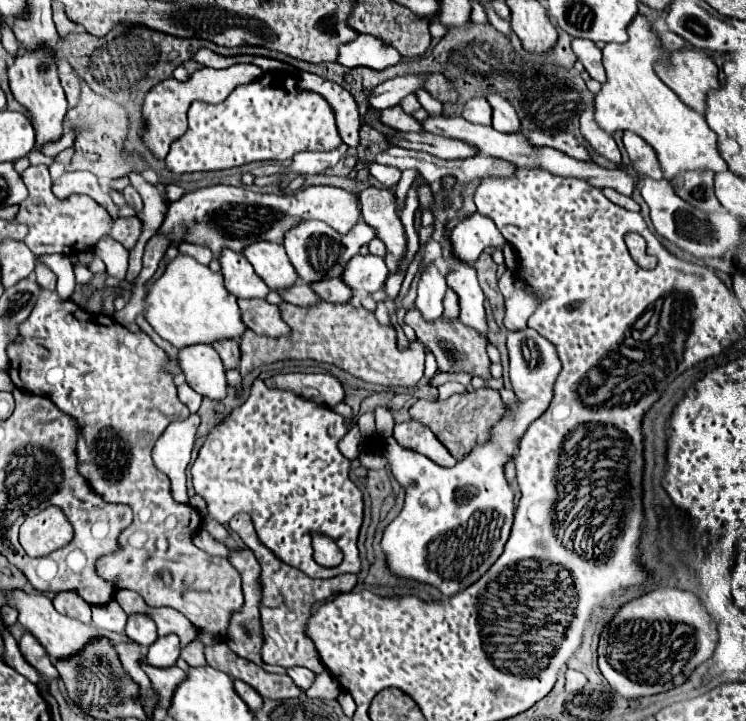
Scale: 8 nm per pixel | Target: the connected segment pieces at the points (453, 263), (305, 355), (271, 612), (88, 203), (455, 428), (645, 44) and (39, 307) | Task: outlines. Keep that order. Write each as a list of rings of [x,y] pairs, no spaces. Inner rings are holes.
[[[449,239],[441,241],[443,245],[443,255],[449,267],[447,273],[447,285],[459,295],[459,307],[461,307],[461,323],[475,329],[479,335],[483,335],[489,341],[489,325],[487,325],[487,317],[485,317],[485,295],[477,283],[477,275],[473,267],[465,267],[463,263],[457,263],[457,259],[453,259],[453,253],[449,251]]]
[[[321,301],[317,307],[297,307],[281,303],[281,315],[285,323],[293,329],[291,337],[269,339],[259,337],[253,331],[247,331],[241,337],[241,365],[239,373],[247,375],[249,371],[285,359],[315,359],[323,363],[333,363],[353,377],[359,377],[367,383],[381,387],[415,387],[423,377],[425,351],[417,341],[409,343],[407,351],[397,349],[397,333],[393,327],[379,325],[375,315],[365,309],[355,309],[349,303],[337,305]]]
[[[237,515],[233,521],[233,529],[241,535],[247,547],[253,549],[257,561],[261,561],[261,577],[263,577],[263,605],[261,605],[261,623],[263,623],[263,651],[261,657],[269,665],[283,665],[283,667],[295,667],[303,665],[309,667],[315,673],[321,673],[325,665],[321,665],[321,659],[317,655],[317,649],[311,641],[311,637],[305,633],[307,623],[311,619],[311,607],[315,601],[323,601],[335,593],[351,591],[357,583],[357,575],[337,575],[331,579],[313,579],[307,577],[297,567],[291,567],[283,563],[279,557],[273,555],[257,537],[253,523],[249,515]]]
[[[35,148],[28,155],[30,164],[37,167],[29,167],[23,173],[23,181],[29,189],[29,197],[25,203],[19,205],[17,221],[25,223],[29,227],[29,233],[25,237],[25,245],[31,249],[33,255],[41,253],[65,253],[65,255],[77,255],[79,251],[93,249],[101,237],[109,235],[125,249],[133,249],[139,235],[141,235],[141,219],[137,215],[133,217],[121,217],[121,219],[111,219],[107,209],[93,201],[87,195],[71,195],[67,199],[59,199],[51,191],[51,177],[49,177],[49,167],[54,157],[47,157]]]
[[[465,391],[461,395],[453,395],[447,401],[427,401],[427,399],[419,399],[417,403],[411,405],[409,409],[411,419],[423,423],[425,427],[429,427],[435,437],[449,449],[449,453],[461,461],[467,453],[471,453],[473,447],[489,443],[489,435],[491,429],[501,421],[501,417],[505,417],[507,405],[503,403],[499,391]]]
[[[637,13],[627,25],[629,39],[625,43],[609,43],[603,47],[603,67],[607,81],[595,95],[595,123],[605,133],[617,129],[633,129],[639,137],[653,145],[657,151],[663,175],[673,179],[677,173],[689,169],[711,169],[727,171],[725,159],[717,151],[717,135],[707,125],[705,117],[687,107],[655,73],[657,61],[669,59],[669,51],[661,45],[659,33],[655,31],[649,17]]]
[[[49,291],[41,293],[31,315],[19,325],[19,333],[23,335],[23,343],[7,347],[13,383],[29,393],[49,397],[63,413],[77,419],[83,429],[81,443],[77,443],[81,475],[87,477],[89,485],[103,495],[105,501],[127,503],[135,515],[129,529],[119,537],[121,551],[99,563],[99,575],[115,579],[117,589],[137,591],[149,607],[173,607],[199,631],[209,631],[217,639],[225,639],[233,613],[243,607],[241,575],[229,561],[211,557],[193,545],[193,535],[201,529],[201,515],[191,505],[173,499],[169,477],[153,467],[151,459],[151,449],[167,425],[189,417],[189,409],[177,397],[173,375],[165,371],[169,355],[145,333],[131,333],[105,313],[89,315],[73,301],[63,301],[57,293]],[[49,371],[55,371],[55,377],[49,377]]]

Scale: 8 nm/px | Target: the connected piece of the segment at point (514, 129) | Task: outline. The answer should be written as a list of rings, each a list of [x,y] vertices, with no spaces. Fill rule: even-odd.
[[[487,95],[491,107],[493,107],[493,127],[503,133],[519,133],[521,121],[511,107],[507,99],[501,99],[499,95]]]

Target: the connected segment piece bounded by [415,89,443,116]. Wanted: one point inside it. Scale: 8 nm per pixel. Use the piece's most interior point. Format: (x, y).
(433, 106)

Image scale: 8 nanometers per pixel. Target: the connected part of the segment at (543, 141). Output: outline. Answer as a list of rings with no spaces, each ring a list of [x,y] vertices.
[[[533,131],[533,135],[529,135],[529,139],[533,139],[533,143],[537,143],[537,147],[549,145],[549,147],[557,147],[561,151],[565,151],[567,155],[573,155],[575,159],[589,159],[587,149],[573,137],[573,135],[537,135],[537,131]]]

